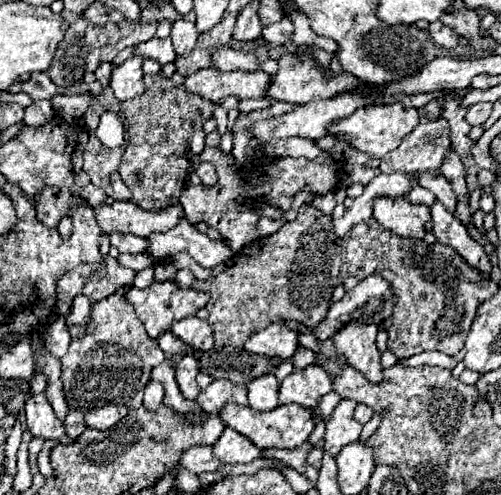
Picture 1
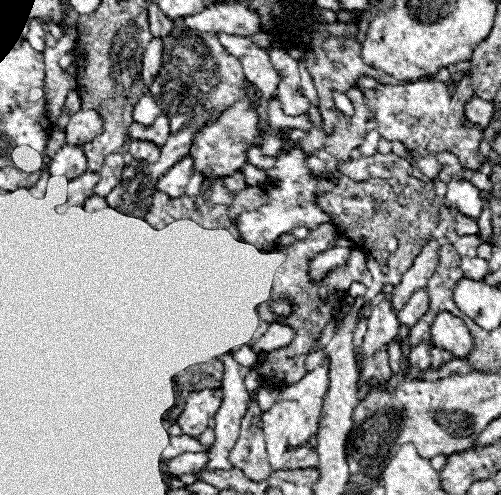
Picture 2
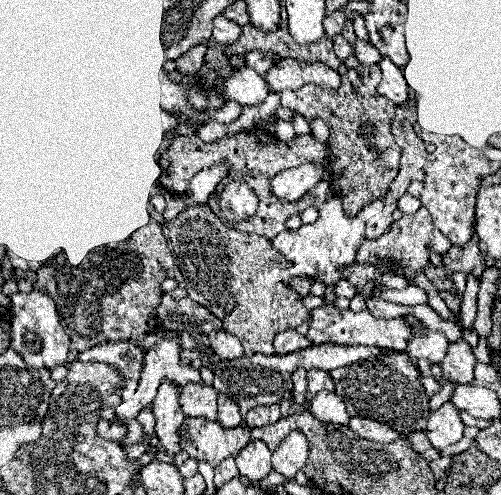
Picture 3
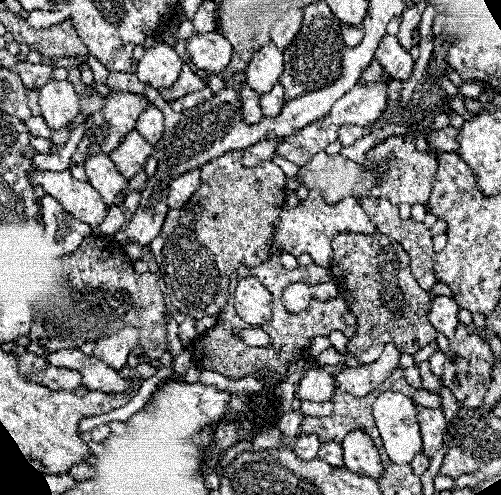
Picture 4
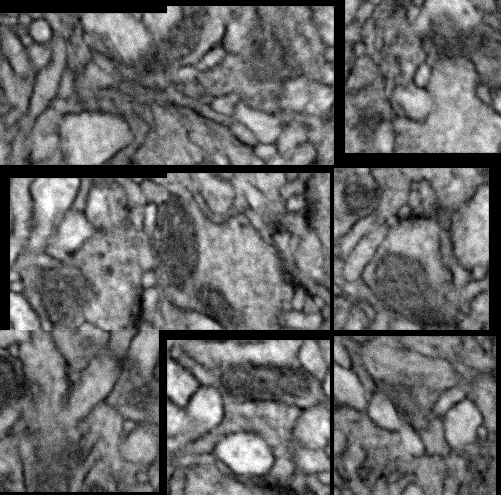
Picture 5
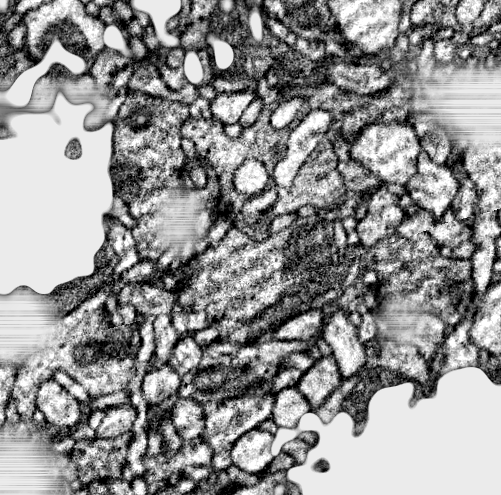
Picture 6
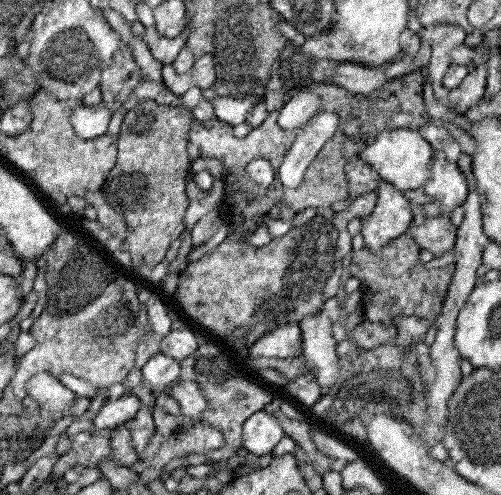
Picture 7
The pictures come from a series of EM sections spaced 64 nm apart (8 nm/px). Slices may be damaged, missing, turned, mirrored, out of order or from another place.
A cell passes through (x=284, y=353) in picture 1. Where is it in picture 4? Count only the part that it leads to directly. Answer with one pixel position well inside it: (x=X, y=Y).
(x=182, y=188)

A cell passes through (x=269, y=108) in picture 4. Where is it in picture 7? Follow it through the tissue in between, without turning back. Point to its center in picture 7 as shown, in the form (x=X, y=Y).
(x=158, y=315)

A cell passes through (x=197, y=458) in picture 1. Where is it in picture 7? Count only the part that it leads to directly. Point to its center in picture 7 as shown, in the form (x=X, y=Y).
(x=191, y=401)

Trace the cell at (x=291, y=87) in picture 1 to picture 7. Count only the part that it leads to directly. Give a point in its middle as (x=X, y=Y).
(x=233, y=111)

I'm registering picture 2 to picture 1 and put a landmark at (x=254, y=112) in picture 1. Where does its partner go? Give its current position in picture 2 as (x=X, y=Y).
(x=378, y=290)

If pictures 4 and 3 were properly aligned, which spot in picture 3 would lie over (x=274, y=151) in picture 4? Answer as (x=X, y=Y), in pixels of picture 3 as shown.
(x=304, y=334)

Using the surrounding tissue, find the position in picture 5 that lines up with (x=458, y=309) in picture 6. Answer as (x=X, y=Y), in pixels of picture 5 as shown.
(x=57, y=318)

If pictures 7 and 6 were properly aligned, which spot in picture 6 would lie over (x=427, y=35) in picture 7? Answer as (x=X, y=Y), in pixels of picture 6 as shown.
(x=416, y=32)

